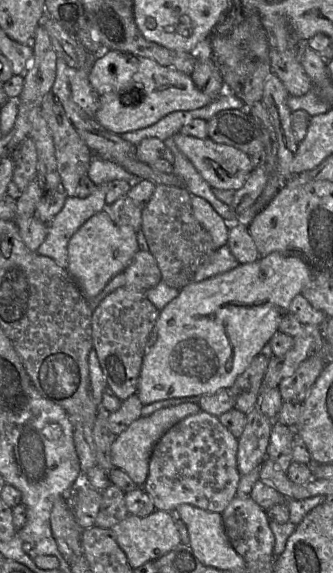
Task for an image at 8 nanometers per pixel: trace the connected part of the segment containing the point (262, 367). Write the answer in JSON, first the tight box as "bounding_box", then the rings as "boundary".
{"bounding_box":[227,354,270,414],"boundary":[[[262,354],[256,355],[247,369],[241,373],[234,384],[227,389],[234,408],[248,414],[256,405],[263,391],[263,377],[270,359]]]}

